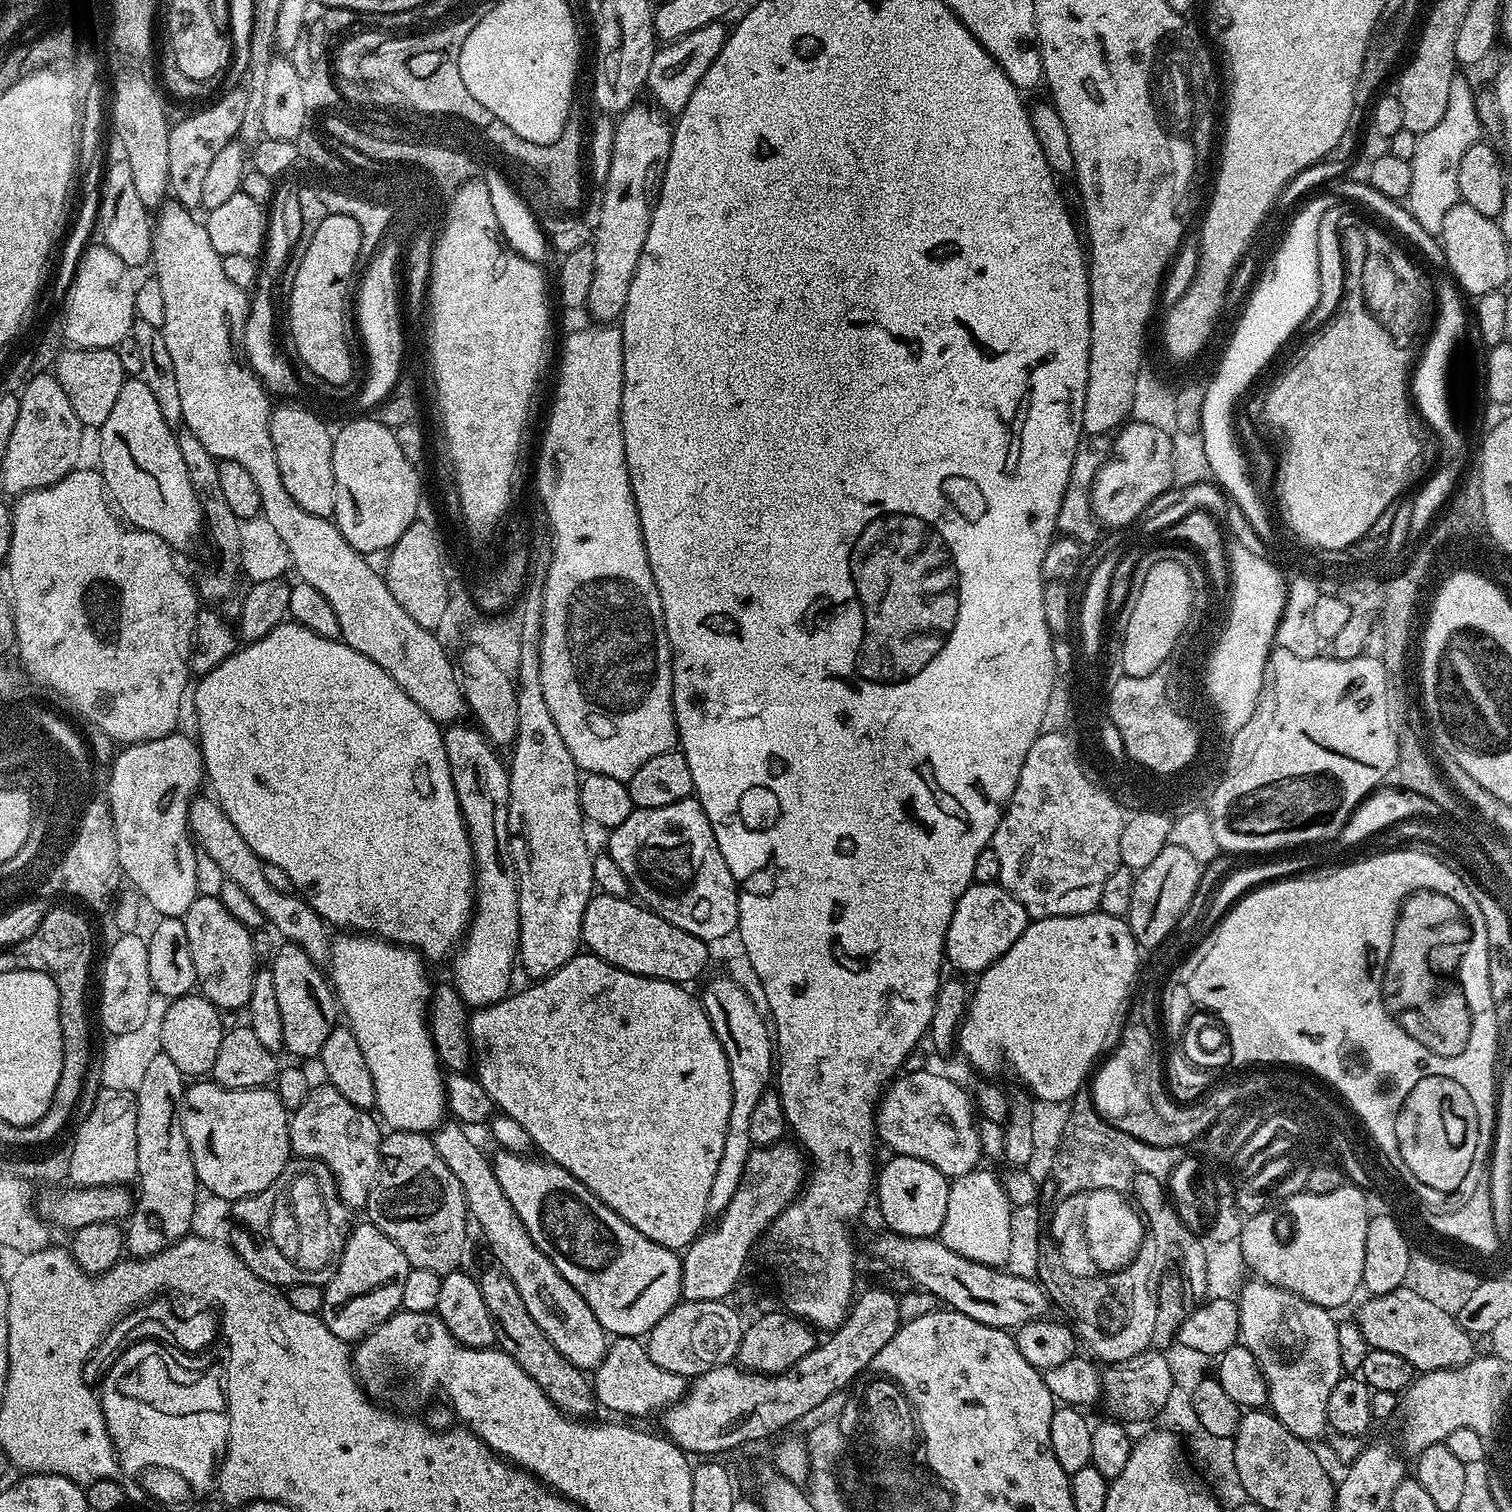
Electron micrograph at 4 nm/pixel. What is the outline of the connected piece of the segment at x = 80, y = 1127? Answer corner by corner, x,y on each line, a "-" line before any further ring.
101,1087
96,1100
91,1101
92,1109
84,1120
75,1125
73,1150
68,1153
70,1170
68,1180
77,1188
101,1188
122,1184
131,1185
137,1179
138,1170
138,1106
136,1093
127,1093
121,1090
110,1090

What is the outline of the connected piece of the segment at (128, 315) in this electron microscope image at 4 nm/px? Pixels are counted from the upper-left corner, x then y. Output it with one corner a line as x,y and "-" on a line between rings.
103,242
89,243
85,247
84,252
80,256
80,261
77,263
76,272
72,275
69,282
68,291
62,297
62,307
64,306
64,319
62,325
64,327
64,339
73,348
117,348
122,342
122,338
126,338
132,334
132,326
137,321
135,310
135,294
137,288
137,281
132,281
134,276
133,269
126,266
126,262
122,262
122,258
118,258
118,254
114,254
114,250
110,250

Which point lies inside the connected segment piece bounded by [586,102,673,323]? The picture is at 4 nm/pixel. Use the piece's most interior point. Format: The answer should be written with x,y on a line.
642,143

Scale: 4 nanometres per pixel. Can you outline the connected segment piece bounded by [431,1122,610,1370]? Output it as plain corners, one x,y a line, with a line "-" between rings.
444,1122
431,1133
434,1150
450,1166
450,1174
458,1178
458,1182
464,1191
464,1201
468,1204
469,1217
480,1227
480,1232
484,1235
484,1240
488,1243
488,1248
492,1251
495,1263
503,1270
510,1282
514,1282
522,1303
526,1305
526,1310
534,1322
538,1322
538,1330
554,1342
554,1346
562,1358
566,1358
574,1366
585,1370
594,1370
602,1362
602,1358
608,1352
610,1343
609,1333
605,1332
602,1322
594,1318
594,1310
558,1274
554,1262
534,1246
534,1238
526,1230
522,1218
510,1206
510,1198
506,1198
502,1186
498,1186
498,1178
492,1169
491,1159
472,1141
472,1136
467,1127
459,1122

